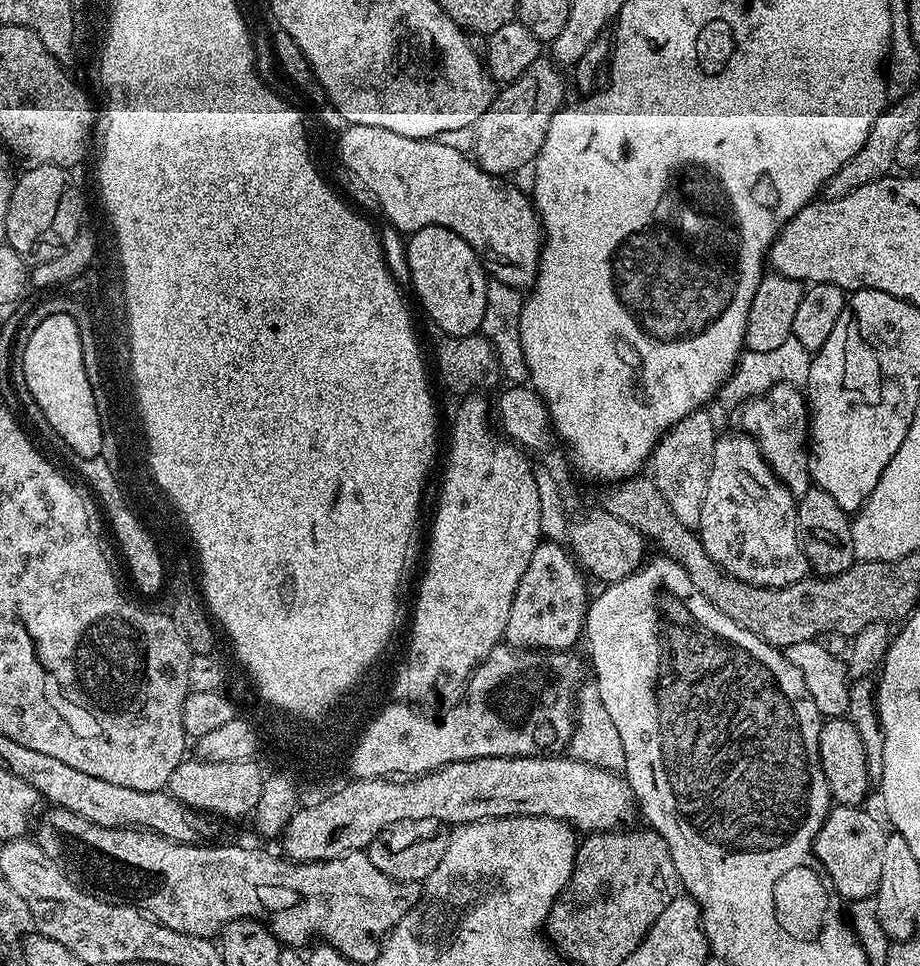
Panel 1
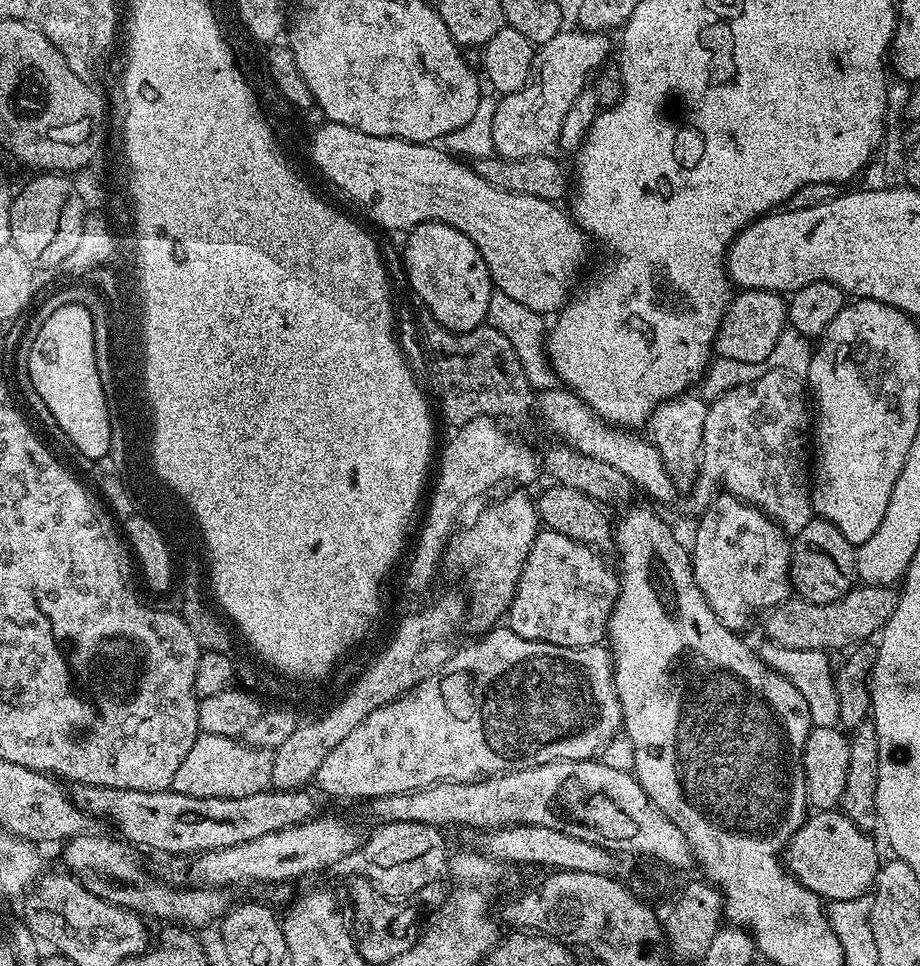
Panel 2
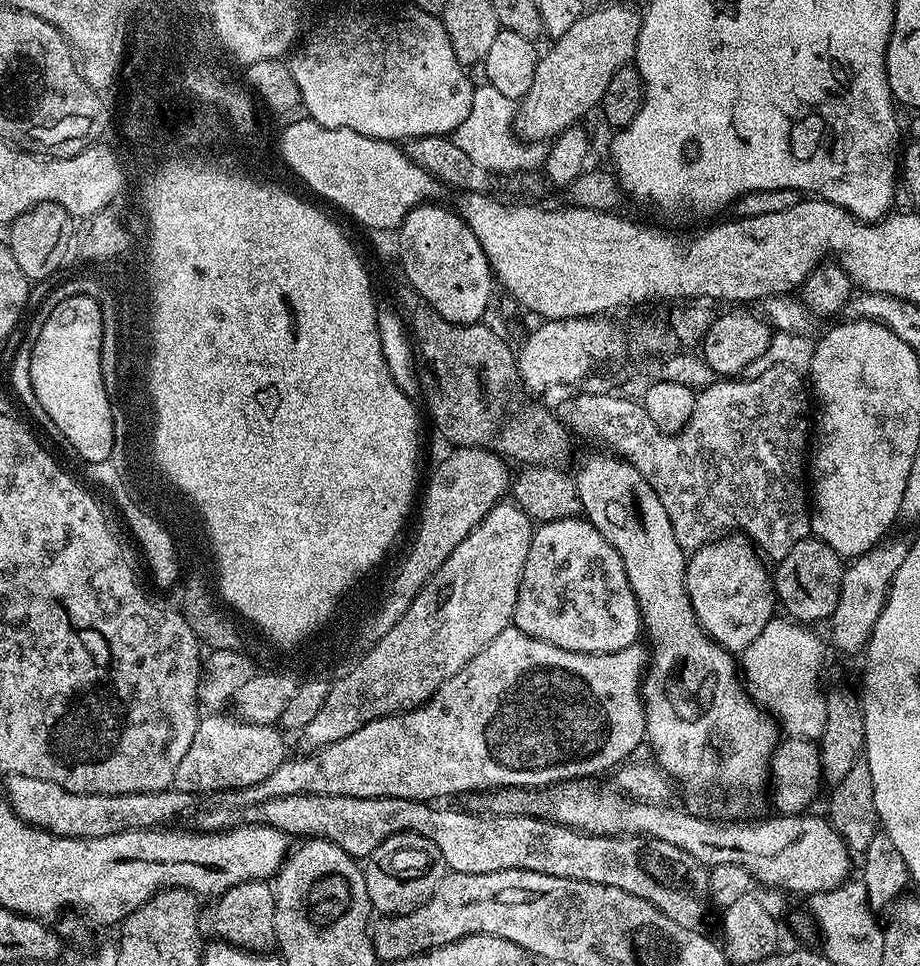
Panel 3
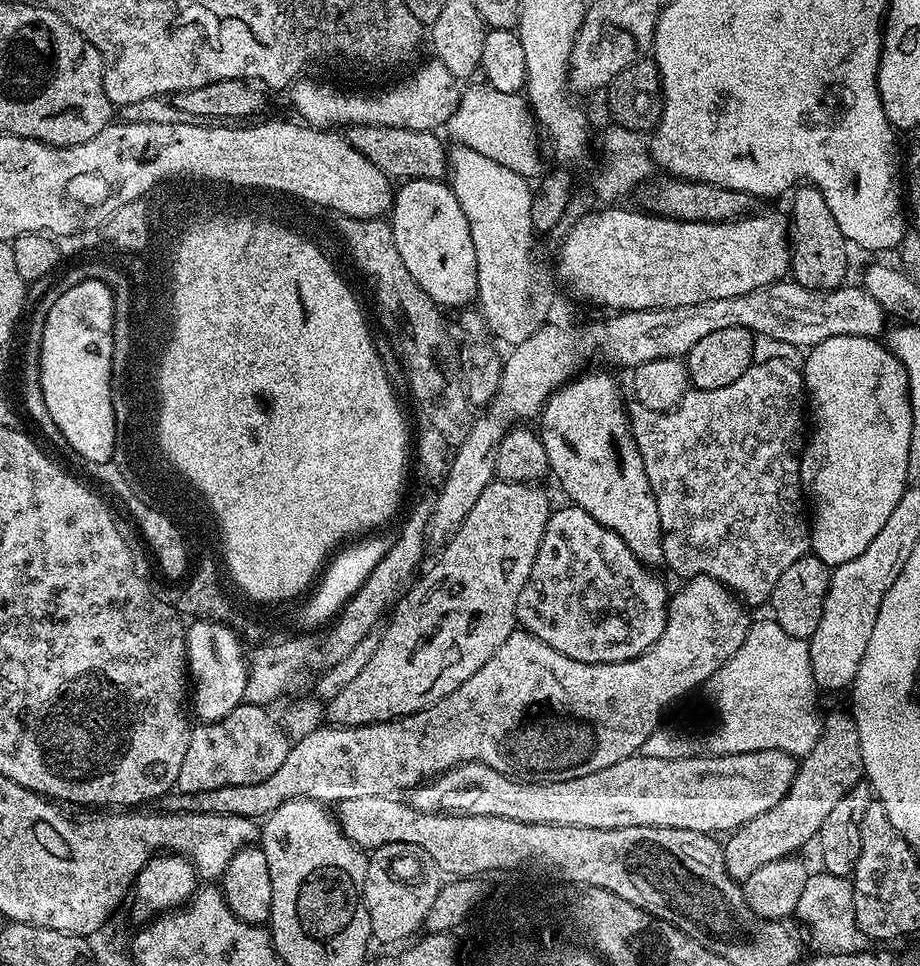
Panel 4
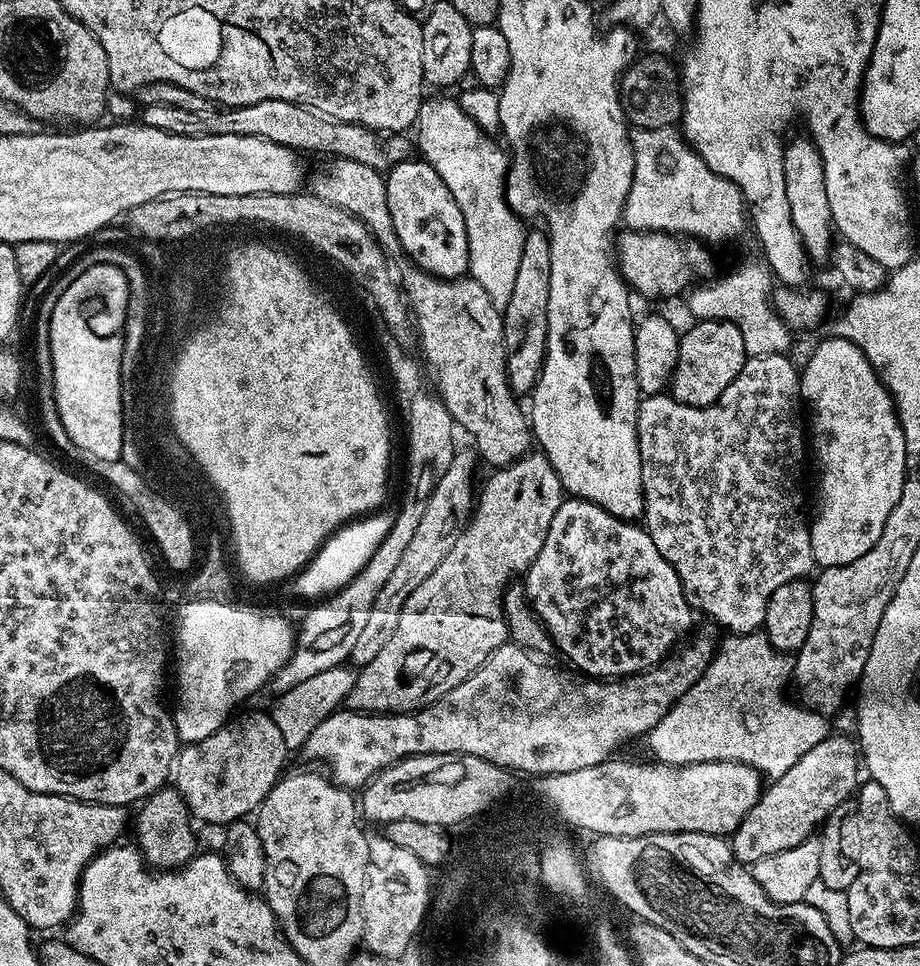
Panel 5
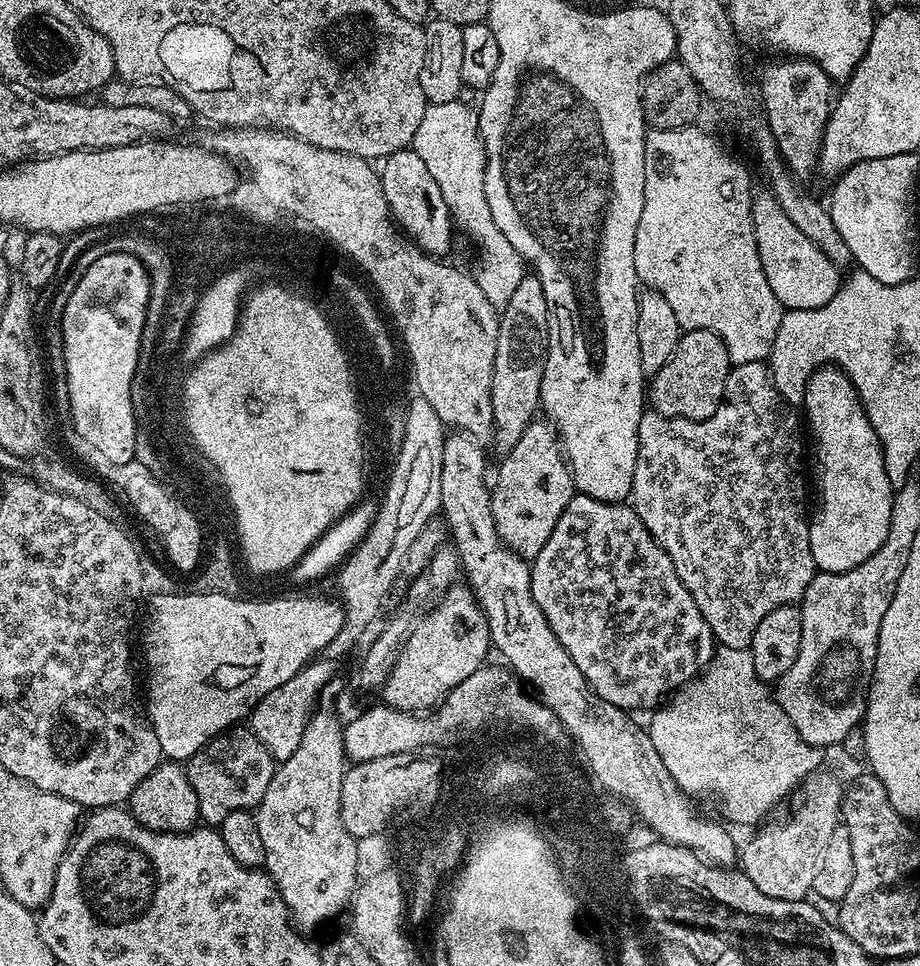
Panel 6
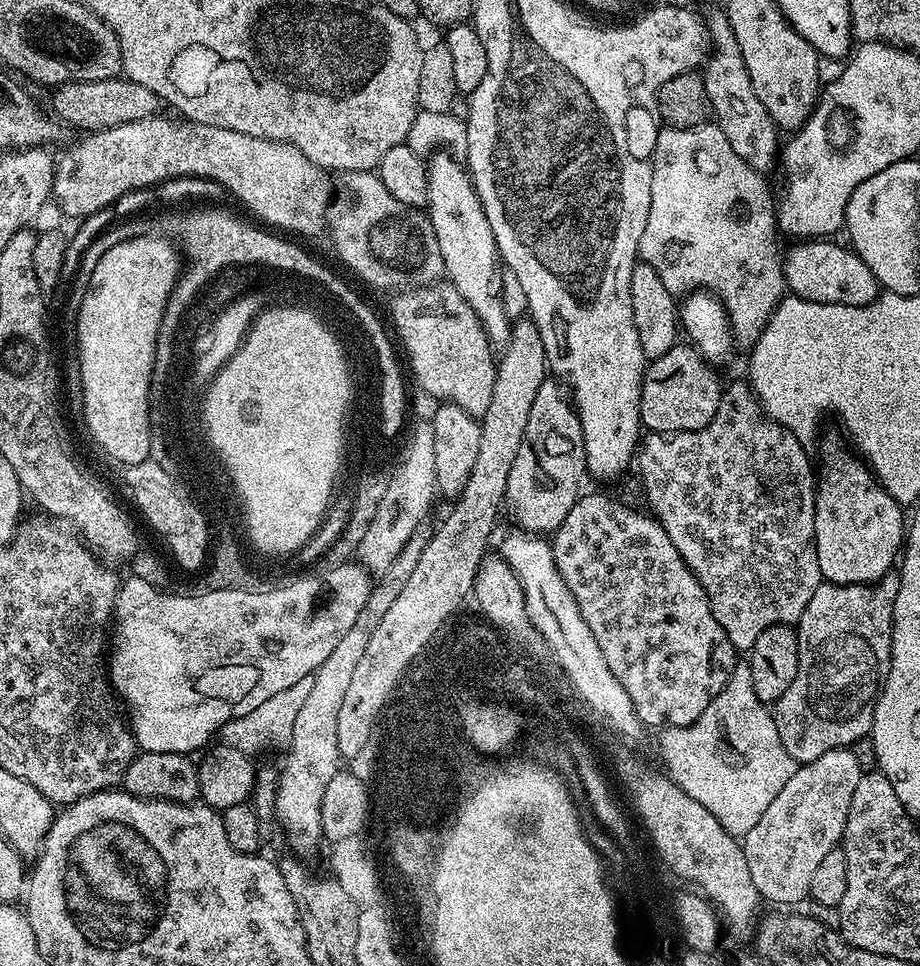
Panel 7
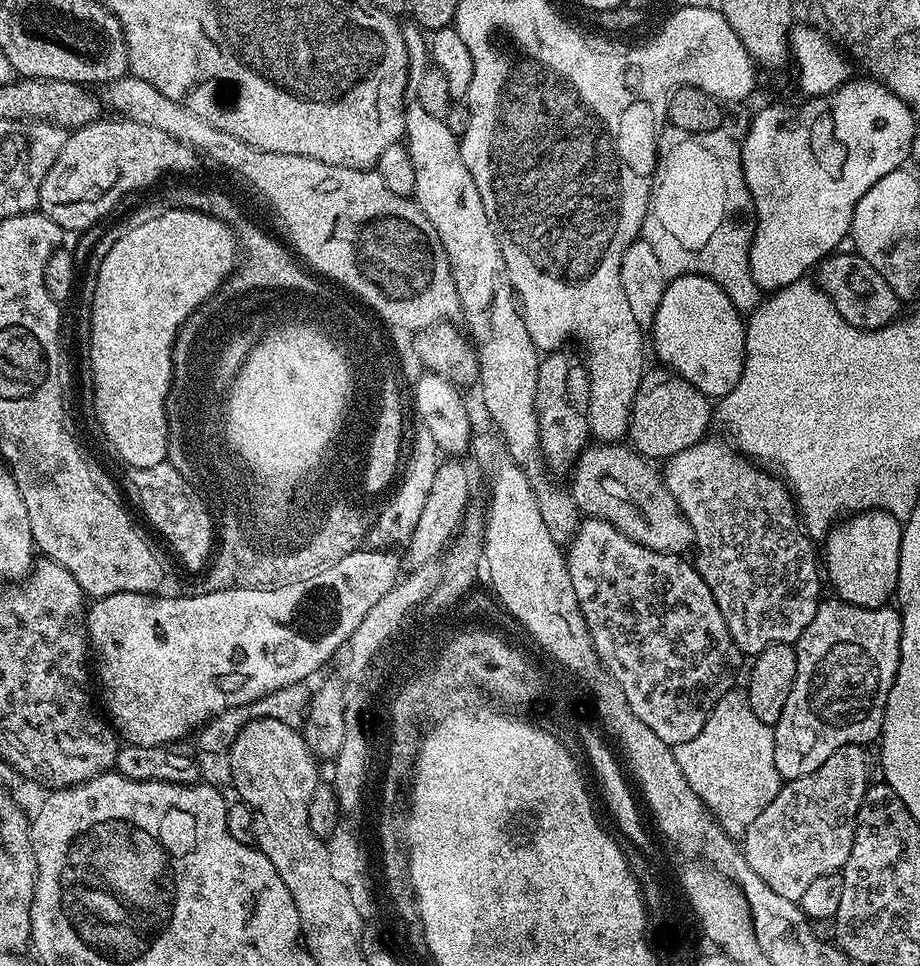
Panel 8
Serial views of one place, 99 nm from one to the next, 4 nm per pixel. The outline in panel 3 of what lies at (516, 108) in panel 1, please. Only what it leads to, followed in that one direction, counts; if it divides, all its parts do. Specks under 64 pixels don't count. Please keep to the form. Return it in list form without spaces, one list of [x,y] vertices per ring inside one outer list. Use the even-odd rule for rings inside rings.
[[[608,4],[602,8],[598,8],[590,13],[581,13],[580,17],[575,20],[574,24],[570,26],[570,29],[560,36],[558,36],[549,48],[548,52],[544,52],[538,62],[538,69],[535,71],[534,83],[531,86],[531,90],[524,95],[524,99],[519,101],[516,116],[515,116],[515,131],[523,141],[539,141],[548,142],[553,138],[560,135],[561,132],[565,132],[568,128],[573,127],[580,119],[587,114],[591,108],[595,109],[599,105],[600,99],[603,98],[603,94],[606,90],[606,86],[609,85],[610,78],[614,76],[618,69],[625,67],[634,57],[637,46],[638,30],[640,29],[641,13],[639,9],[634,9],[628,4]]]

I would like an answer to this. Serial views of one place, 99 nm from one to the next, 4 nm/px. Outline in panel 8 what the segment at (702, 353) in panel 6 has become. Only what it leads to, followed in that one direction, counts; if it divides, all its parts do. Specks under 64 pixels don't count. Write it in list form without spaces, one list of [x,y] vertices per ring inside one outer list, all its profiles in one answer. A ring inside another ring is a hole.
[[[663,366],[655,367],[645,371],[634,394],[627,439],[641,456],[663,462],[709,435],[708,423],[714,420],[714,404],[681,376]]]

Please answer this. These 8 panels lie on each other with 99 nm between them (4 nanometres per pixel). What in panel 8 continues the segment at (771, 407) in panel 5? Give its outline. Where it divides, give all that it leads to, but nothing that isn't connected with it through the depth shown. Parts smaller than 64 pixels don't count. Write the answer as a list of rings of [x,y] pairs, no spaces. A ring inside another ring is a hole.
[[[702,439],[694,446],[668,457],[667,460],[663,461],[662,475],[665,486],[670,490],[670,494],[674,494],[682,514],[690,522],[694,553],[696,552],[696,557],[694,557],[695,566],[700,572],[700,577],[706,582],[706,586],[710,586],[710,594],[714,594],[714,602],[718,602],[718,610],[722,610],[722,618],[726,618],[730,638],[734,638],[734,642],[739,646],[745,657],[754,658],[762,650],[766,650],[766,646],[774,646],[775,644],[795,645],[796,639],[802,634],[802,630],[806,630],[806,626],[810,626],[810,618],[814,618],[814,614],[822,602],[822,595],[820,596],[822,572],[818,567],[817,549],[816,552],[812,549],[814,541],[802,527],[800,513],[788,485],[784,483],[779,475],[757,466],[751,459],[741,455],[727,439],[725,439],[726,441],[712,439]]]

